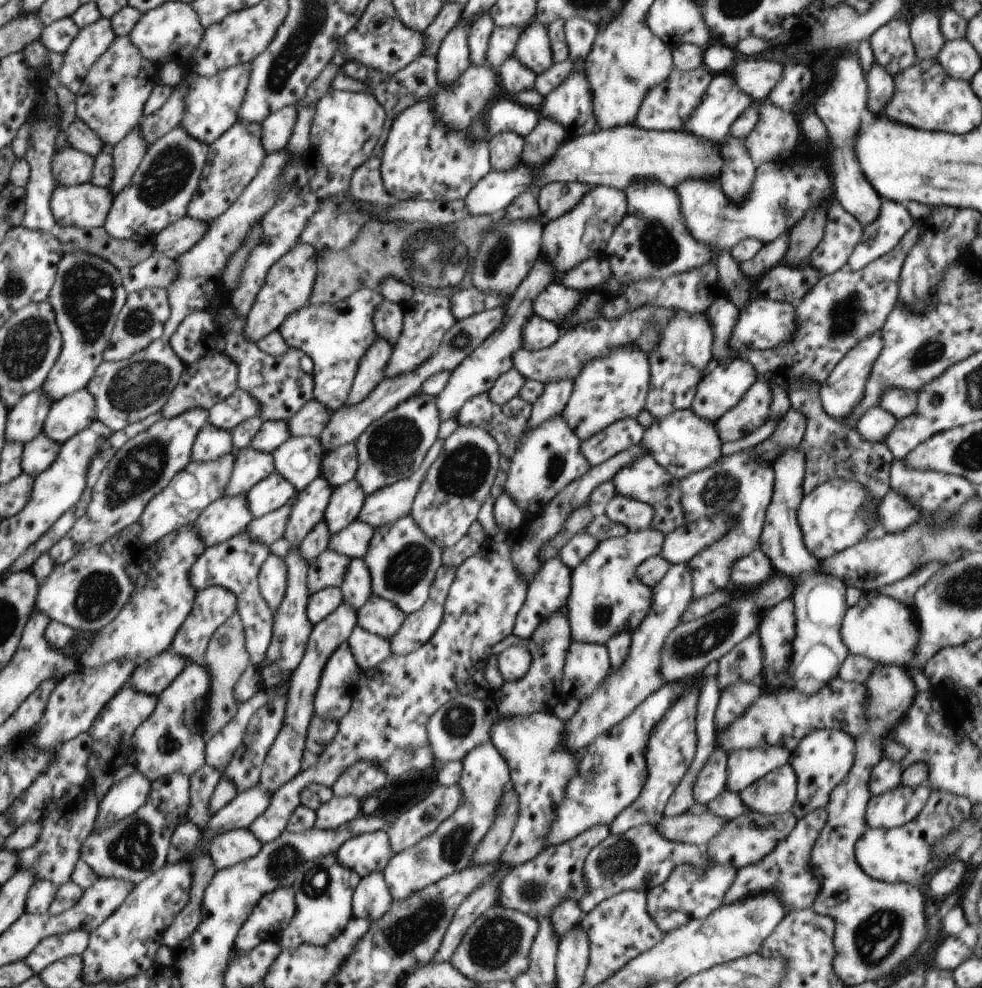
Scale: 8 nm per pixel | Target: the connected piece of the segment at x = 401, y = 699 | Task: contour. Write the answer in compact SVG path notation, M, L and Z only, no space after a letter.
M507 540L501 543L489 542L479 553L467 558L455 572L445 601L443 618L432 638L410 654L392 654L371 671L361 671L362 675L351 702L350 712L337 723L338 730L334 740L325 748L314 766L305 771L301 770L292 780L272 793L267 809L253 820L248 828L254 836L257 836L262 844L278 838L287 828L290 816L300 805L300 792L305 786L316 782L331 788L339 776L356 763L365 761L382 767L389 776L390 782L403 775L409 777L430 768L435 758L427 737L426 725L430 717L443 704L462 694L473 696L481 701L493 699L494 688L491 688L491 684L485 677L486 665L492 655L494 644L498 644L512 634L515 618L527 597L529 584L512 564L511 546Z

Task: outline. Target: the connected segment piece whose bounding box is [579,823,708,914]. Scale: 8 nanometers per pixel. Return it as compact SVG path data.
M644 823L619 835L607 836L597 844L586 857L584 865L585 883L589 891L579 902L582 912L589 913L600 902L616 896L622 891L644 891L661 885L678 864L691 864L704 868L708 857L698 845L674 842L666 838L656 825Z

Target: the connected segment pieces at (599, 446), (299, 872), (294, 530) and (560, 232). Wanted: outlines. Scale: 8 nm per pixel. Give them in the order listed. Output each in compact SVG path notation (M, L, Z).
M636 419L614 421L602 432L583 440L580 452L592 467L641 443L645 428Z
M335 855L308 861L295 871L292 888L295 892L295 913L290 924L276 938L282 950L307 944L325 947L330 944L353 917L353 892L361 876L349 868L344 868L335 860Z
M316 478L296 494L283 536L292 547L298 547L313 526L322 520L330 491L330 484L324 478Z
M597 185L565 215L555 221L545 221L546 229L541 238L541 254L553 270L553 282L566 276L567 271L591 258L606 256L608 241L614 229L621 223L627 211L627 196L624 191Z

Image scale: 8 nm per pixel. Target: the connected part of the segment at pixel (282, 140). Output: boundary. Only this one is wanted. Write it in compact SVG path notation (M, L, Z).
M288 105L273 112L261 122L263 147L268 153L287 146L297 121L298 111L297 105Z

